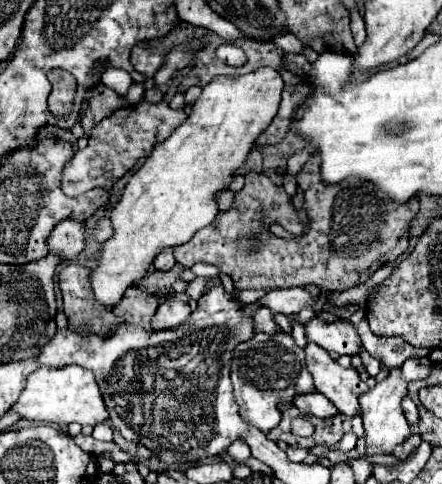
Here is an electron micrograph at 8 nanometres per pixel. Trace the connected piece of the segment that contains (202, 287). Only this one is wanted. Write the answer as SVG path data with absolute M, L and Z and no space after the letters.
M196 277L196 279L190 281L188 287L186 287L186 293L188 293L192 299L202 297L206 291L208 291L208 281L206 281L204 277Z

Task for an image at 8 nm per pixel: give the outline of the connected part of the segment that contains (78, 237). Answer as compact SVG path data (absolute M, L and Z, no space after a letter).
M62 221L50 233L50 241L46 241L48 253L60 255L64 260L74 259L84 249L84 229L78 221Z

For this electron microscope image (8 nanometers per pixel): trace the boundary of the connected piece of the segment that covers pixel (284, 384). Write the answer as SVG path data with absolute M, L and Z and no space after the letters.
M278 331L274 335L254 333L250 341L236 345L232 357L230 379L234 385L234 399L242 421L258 427L262 433L274 429L282 419L280 405L292 405L298 393L312 393L312 375L304 361L304 349L298 347L290 333Z

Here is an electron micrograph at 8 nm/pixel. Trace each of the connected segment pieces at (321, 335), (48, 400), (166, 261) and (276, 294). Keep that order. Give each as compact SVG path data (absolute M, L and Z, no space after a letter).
M312 317L306 325L306 339L320 345L326 351L334 351L338 355L354 355L358 353L362 339L354 331L354 327L346 321L326 323L318 317Z
M68 365L58 369L38 367L36 373L30 373L30 377L26 379L26 387L22 389L18 401L10 409L24 419L58 423L58 425L80 423L80 425L94 427L108 417L108 411L104 407L104 401L92 371L82 369L78 365Z
M170 247L164 249L162 253L158 253L158 257L154 259L154 267L160 269L160 271L170 271L174 265L176 265L176 259L174 259Z
M290 287L290 289L266 289L264 295L256 301L256 305L270 309L272 313L286 313L296 315L302 307L314 305L314 299L308 291L302 287Z

